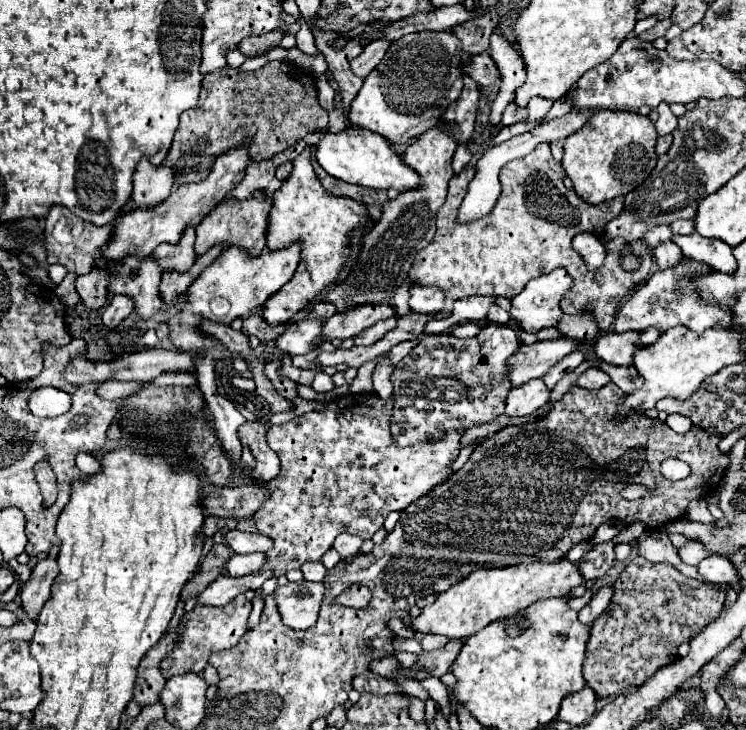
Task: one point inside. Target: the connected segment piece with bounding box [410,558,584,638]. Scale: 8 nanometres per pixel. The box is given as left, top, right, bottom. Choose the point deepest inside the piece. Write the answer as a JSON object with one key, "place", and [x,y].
{"place":[487,594]}

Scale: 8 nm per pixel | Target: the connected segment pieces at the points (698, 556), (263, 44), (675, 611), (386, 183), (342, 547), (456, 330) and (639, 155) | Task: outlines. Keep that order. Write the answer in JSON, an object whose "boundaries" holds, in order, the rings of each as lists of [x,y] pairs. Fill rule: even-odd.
{"boundaries":[[[[688,542],[686,546],[682,546],[682,548],[678,550],[678,554],[680,554],[680,558],[682,558],[686,564],[696,566],[704,556],[712,556],[714,552],[708,550],[702,542]]],[[[284,22],[278,24],[276,30],[268,32],[268,34],[262,34],[262,36],[250,36],[250,38],[244,38],[240,44],[238,44],[238,50],[246,56],[256,56],[256,54],[264,54],[268,52],[270,48],[278,46],[280,40],[286,36],[286,30],[288,26]]],[[[634,558],[620,574],[614,584],[614,598],[610,606],[594,620],[590,630],[590,642],[586,646],[586,684],[596,692],[598,698],[616,698],[630,688],[642,686],[650,676],[654,676],[660,668],[670,664],[670,658],[678,656],[678,646],[682,642],[690,642],[690,638],[698,636],[724,608],[728,584],[706,584],[694,578],[686,578],[672,564],[654,564],[646,558]]],[[[358,126],[346,128],[340,134],[326,134],[318,144],[316,144],[316,160],[318,164],[334,178],[340,178],[350,184],[358,186],[368,186],[376,190],[396,190],[396,192],[406,192],[406,190],[416,190],[420,188],[420,174],[412,170],[382,138],[380,134],[374,134],[370,130],[362,130]]],[[[340,534],[334,542],[334,548],[342,558],[356,556],[360,552],[360,546],[362,546],[362,538],[356,538],[354,534]]],[[[474,322],[456,324],[456,326],[452,326],[450,334],[456,336],[456,338],[472,338],[474,334],[478,334],[478,324],[474,324]]],[[[626,110],[594,112],[582,130],[570,134],[570,138],[564,140],[562,166],[574,182],[574,192],[590,204],[602,204],[610,198],[628,194],[654,170],[656,138],[656,128],[648,116]]]]}

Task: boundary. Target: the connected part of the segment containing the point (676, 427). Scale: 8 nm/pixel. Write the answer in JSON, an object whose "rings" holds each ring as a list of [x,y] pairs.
{"rings":[[[674,413],[668,415],[666,423],[673,431],[679,434],[684,434],[692,428],[692,422],[689,418],[680,414]]]}

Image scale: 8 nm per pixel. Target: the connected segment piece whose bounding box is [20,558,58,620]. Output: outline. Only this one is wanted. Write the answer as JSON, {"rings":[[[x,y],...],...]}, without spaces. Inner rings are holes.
{"rings":[[[40,560],[36,564],[36,568],[30,574],[30,580],[22,586],[20,590],[20,598],[22,598],[22,608],[26,610],[26,616],[30,620],[36,620],[42,606],[46,604],[46,600],[50,598],[50,586],[54,582],[58,574],[58,566],[56,560]]]}

